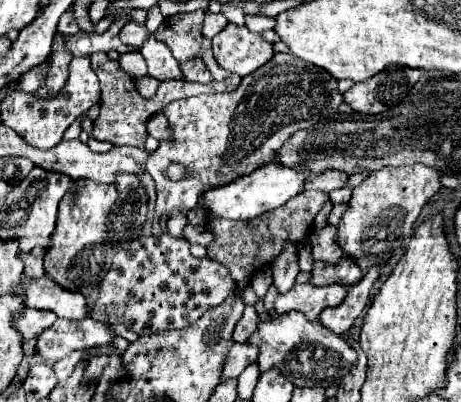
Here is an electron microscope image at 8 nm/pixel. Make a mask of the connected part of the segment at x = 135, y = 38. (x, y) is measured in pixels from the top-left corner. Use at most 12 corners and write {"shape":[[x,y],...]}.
{"shape":[[129,22],[119,38],[127,46],[141,46],[147,38],[145,26]]}

